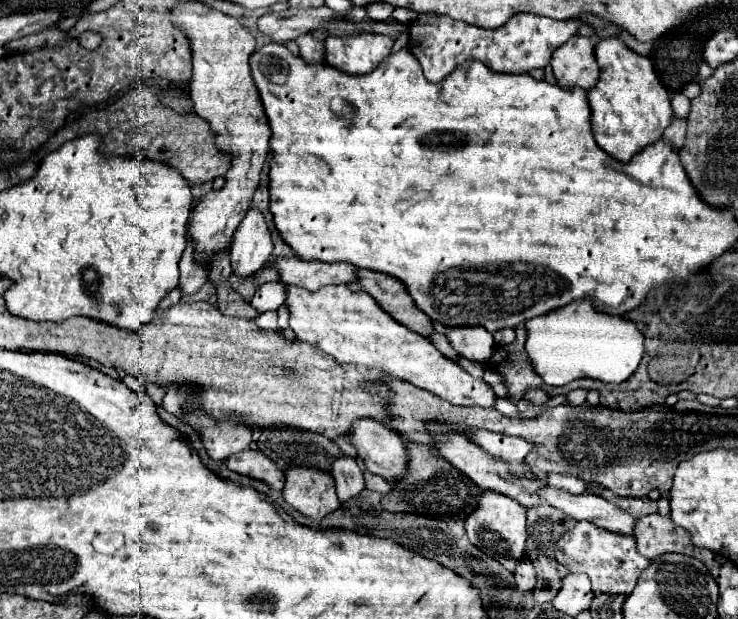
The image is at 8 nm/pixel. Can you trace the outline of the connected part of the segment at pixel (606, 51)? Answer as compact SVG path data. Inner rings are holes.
M606 37L596 45L596 61L600 65L600 79L588 91L594 139L610 157L628 163L642 147L662 139L664 129L670 127L674 119L670 97L660 85L650 59L630 51L616 37Z

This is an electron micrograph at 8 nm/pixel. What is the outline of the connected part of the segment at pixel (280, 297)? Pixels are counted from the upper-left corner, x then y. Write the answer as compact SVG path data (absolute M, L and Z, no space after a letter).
M264 283L254 299L252 299L252 307L260 313L264 311L276 311L286 299L286 293L284 293L284 285L282 283Z

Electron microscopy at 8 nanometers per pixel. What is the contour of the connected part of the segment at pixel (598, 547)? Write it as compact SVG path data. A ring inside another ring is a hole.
M578 521L574 529L566 531L556 543L556 561L568 567L572 573L586 573L592 581L594 595L628 595L636 587L640 573L652 563L648 557L636 551L636 541L626 535L610 533L592 525L590 521Z

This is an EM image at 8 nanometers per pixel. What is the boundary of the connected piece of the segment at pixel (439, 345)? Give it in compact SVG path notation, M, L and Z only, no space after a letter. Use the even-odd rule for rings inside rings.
M434 331L432 333L432 337L430 337L430 341L436 345L436 349L442 353L442 355L446 355L448 359L452 359L452 361L458 361L460 359L460 355L452 349L452 345L448 343L448 339L440 333L440 331Z

